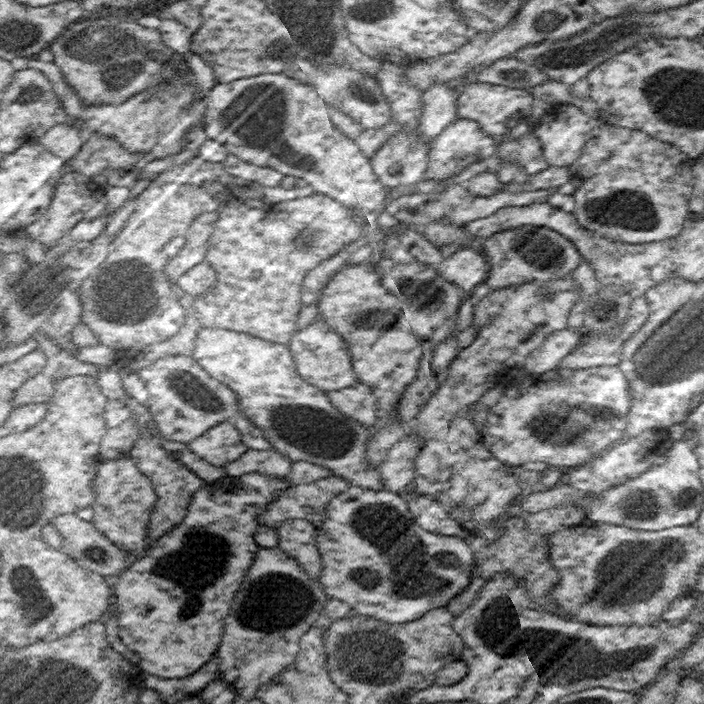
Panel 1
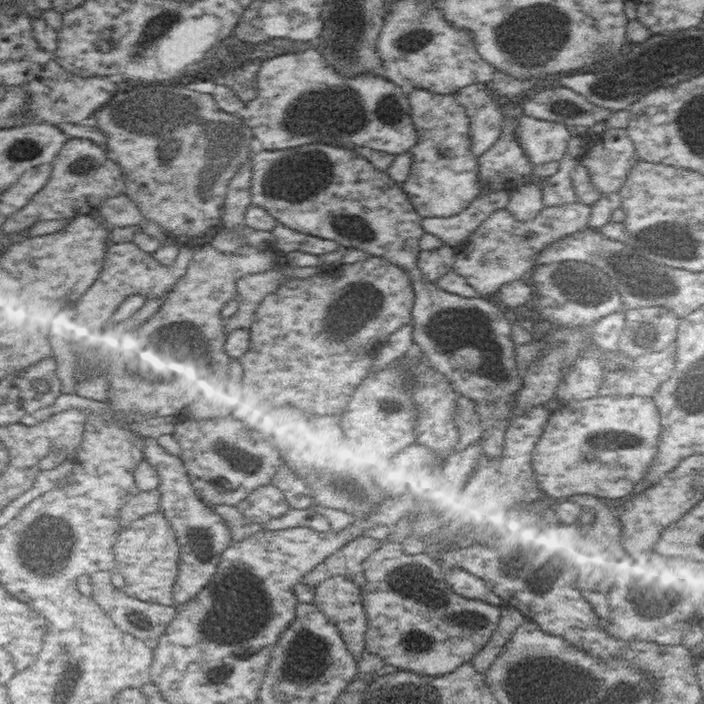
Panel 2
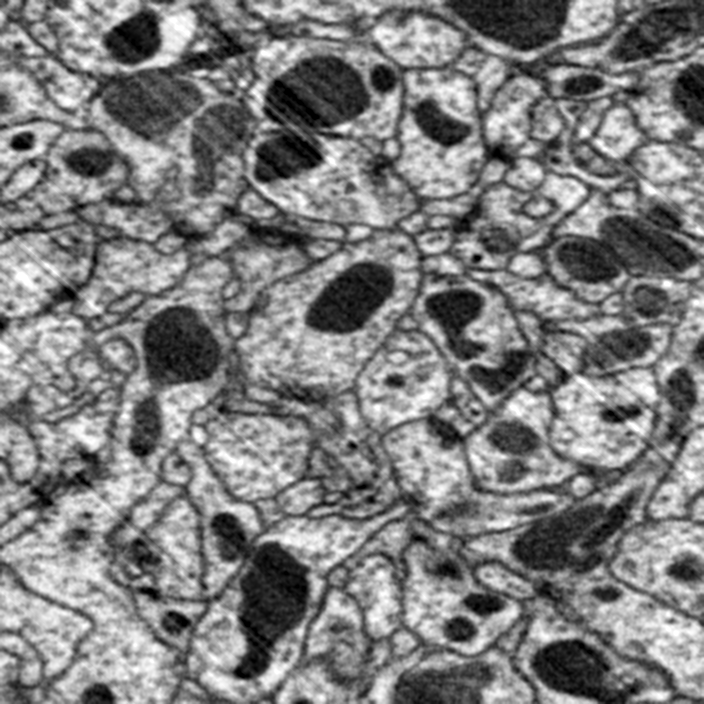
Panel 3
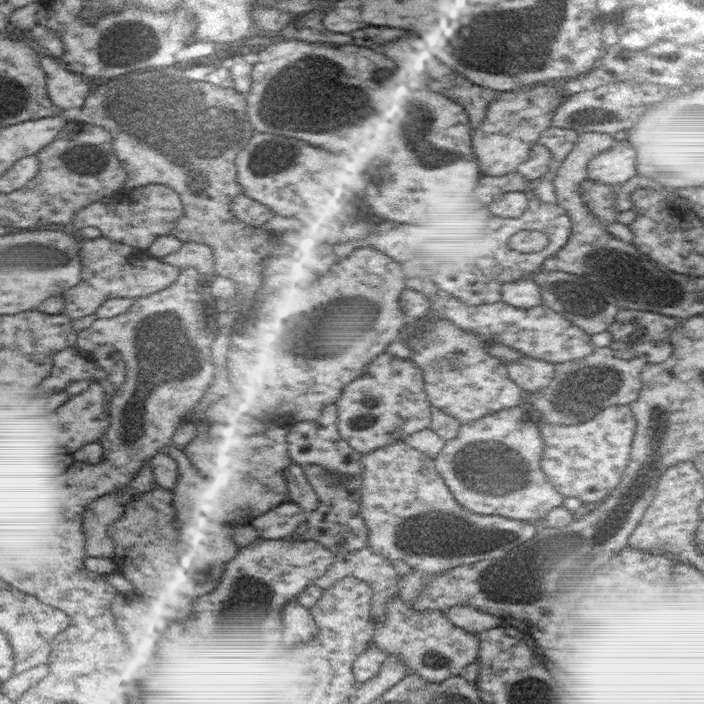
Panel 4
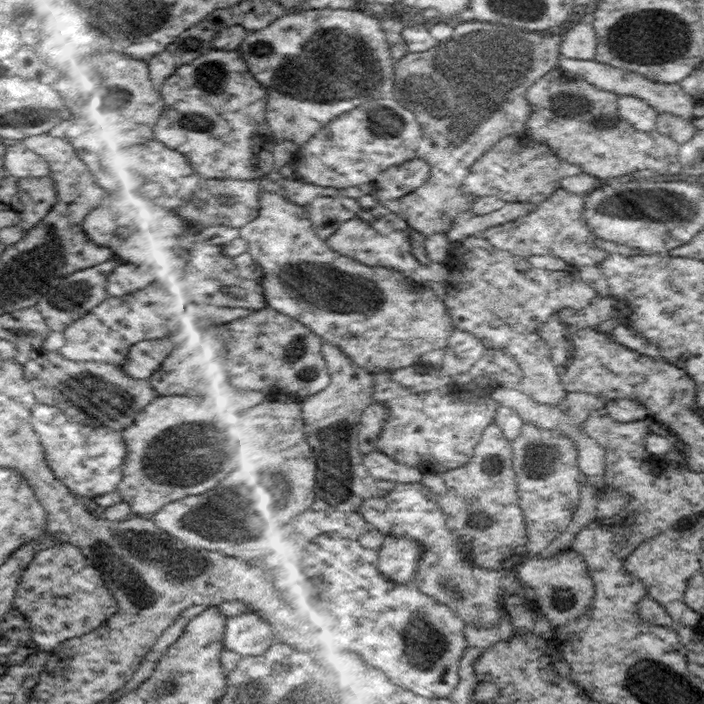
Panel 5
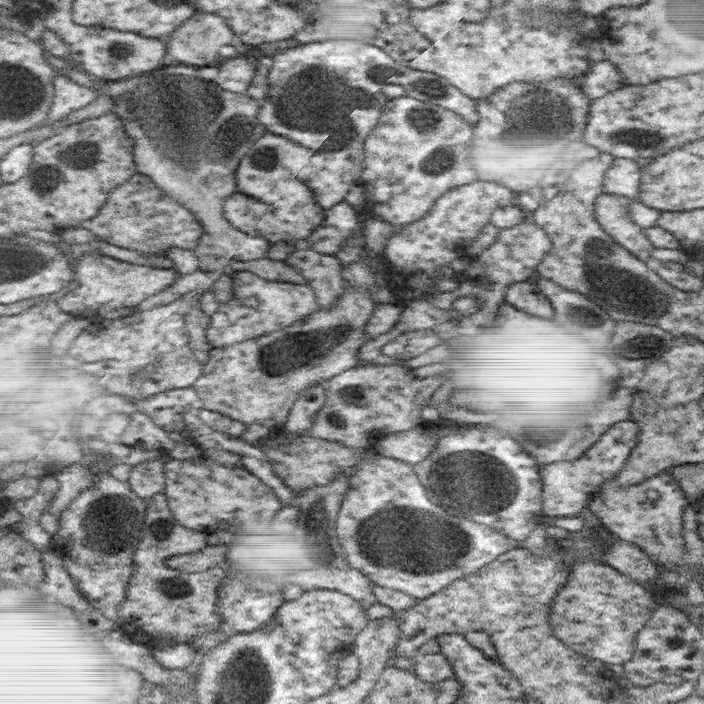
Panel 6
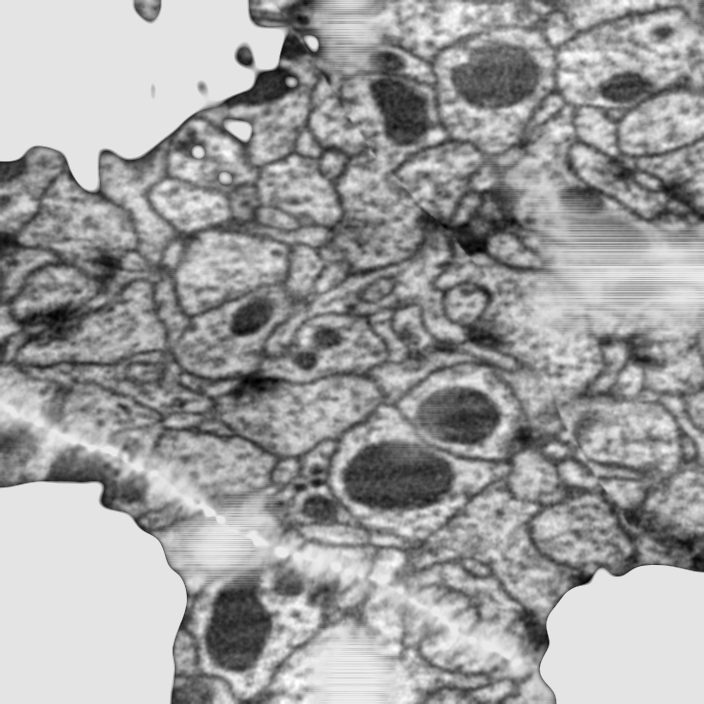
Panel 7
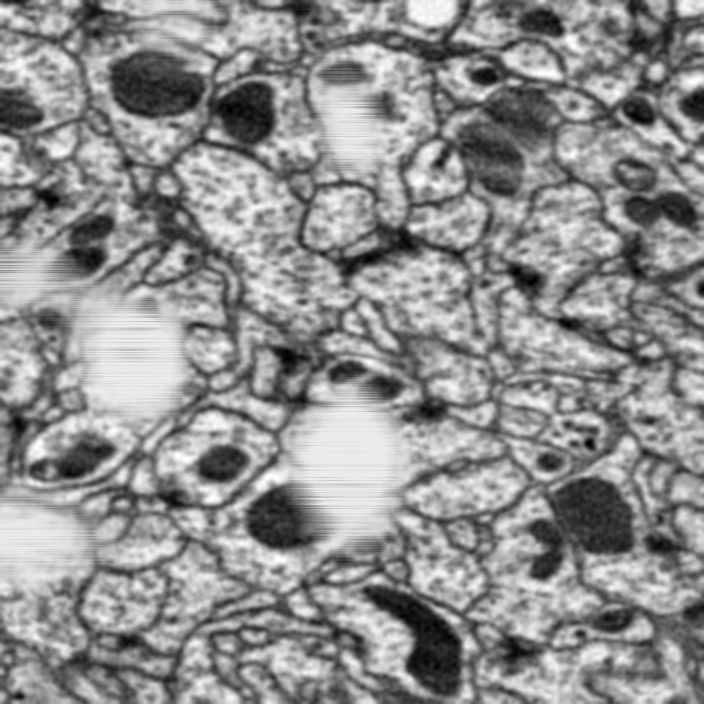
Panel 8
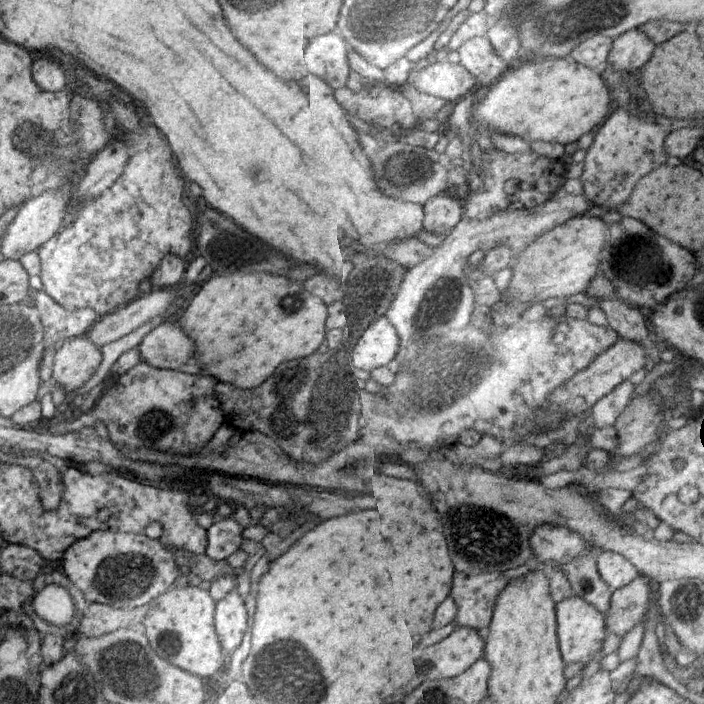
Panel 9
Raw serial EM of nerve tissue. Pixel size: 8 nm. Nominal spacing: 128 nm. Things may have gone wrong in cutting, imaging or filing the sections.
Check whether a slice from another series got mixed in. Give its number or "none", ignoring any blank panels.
9

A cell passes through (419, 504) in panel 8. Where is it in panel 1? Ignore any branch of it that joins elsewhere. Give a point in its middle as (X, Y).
(182, 402)

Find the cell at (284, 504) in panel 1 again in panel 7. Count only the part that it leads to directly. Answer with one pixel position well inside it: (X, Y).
(347, 535)

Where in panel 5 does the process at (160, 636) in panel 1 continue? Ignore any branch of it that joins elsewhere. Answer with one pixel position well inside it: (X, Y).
(448, 572)

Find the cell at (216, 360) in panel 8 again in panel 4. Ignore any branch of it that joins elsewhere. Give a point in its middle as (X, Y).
(532, 375)

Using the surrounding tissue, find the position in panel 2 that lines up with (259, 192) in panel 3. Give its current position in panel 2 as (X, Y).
(259, 207)

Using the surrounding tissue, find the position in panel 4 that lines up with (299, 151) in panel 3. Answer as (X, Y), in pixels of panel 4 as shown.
(296, 156)

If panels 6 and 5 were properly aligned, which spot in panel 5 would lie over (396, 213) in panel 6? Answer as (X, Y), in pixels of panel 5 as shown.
(239, 163)

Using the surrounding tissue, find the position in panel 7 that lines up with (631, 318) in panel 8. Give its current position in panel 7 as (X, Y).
(15, 315)

